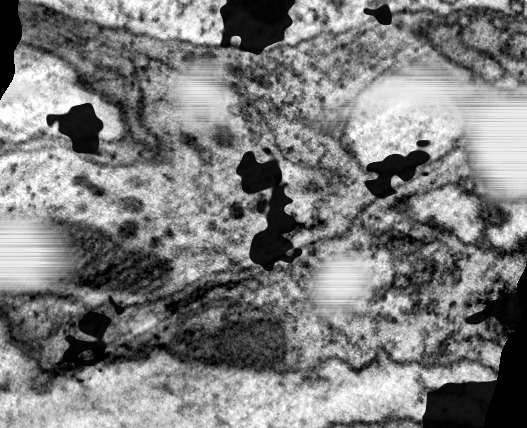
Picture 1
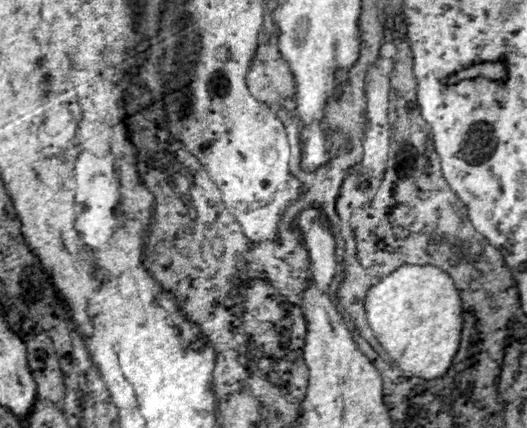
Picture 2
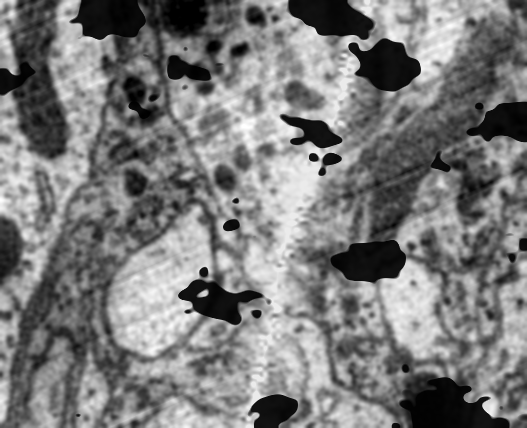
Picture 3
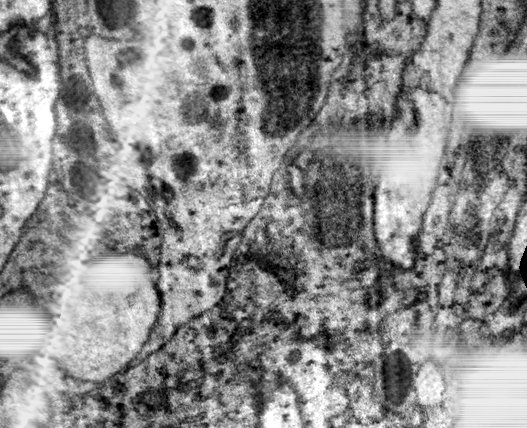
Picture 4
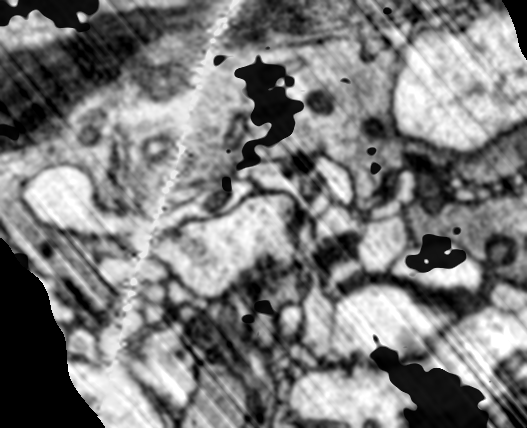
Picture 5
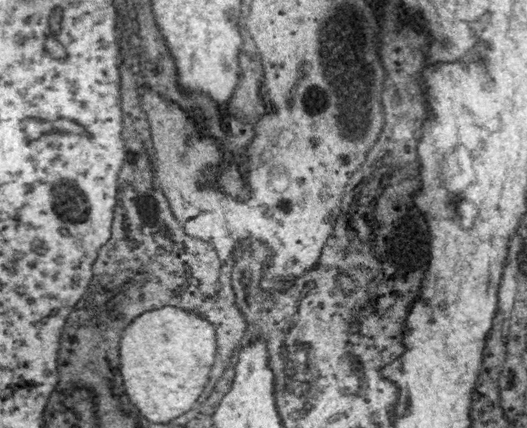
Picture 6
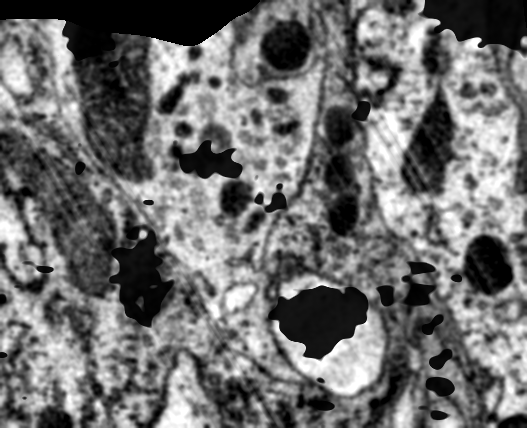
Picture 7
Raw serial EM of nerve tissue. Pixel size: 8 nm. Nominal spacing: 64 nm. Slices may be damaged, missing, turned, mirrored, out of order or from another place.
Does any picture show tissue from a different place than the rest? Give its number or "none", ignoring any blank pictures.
5

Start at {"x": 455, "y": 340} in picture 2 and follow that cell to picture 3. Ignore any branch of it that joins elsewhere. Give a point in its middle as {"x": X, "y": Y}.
{"x": 160, "y": 292}

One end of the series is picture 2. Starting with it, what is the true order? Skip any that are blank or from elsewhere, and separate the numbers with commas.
2, 6, 1, 4, 7, 3

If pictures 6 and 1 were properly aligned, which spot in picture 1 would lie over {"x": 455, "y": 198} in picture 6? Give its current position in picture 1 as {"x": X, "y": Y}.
{"x": 203, "y": 383}

